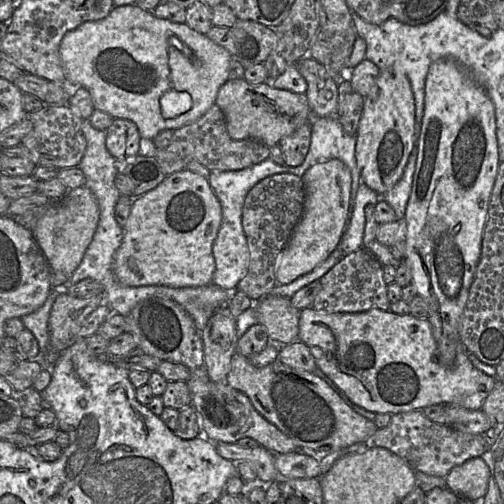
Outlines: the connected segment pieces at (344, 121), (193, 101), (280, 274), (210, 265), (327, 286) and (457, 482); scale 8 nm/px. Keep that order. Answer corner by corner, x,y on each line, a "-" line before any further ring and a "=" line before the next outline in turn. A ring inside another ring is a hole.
342,81
338,84
338,108
336,117
347,134
356,135
363,105
364,98
354,91
350,82
=
135,4
114,7
104,19
85,22
76,29
66,32
59,45
59,56
65,72
65,84
68,85
69,88
77,86
86,88
92,96
96,110
109,114
113,119
120,118
134,122
137,125
140,137
143,140
149,141
153,141
162,130
176,130
195,122
216,104
216,97
220,87
229,80
229,69
232,59
232,55
226,49
214,43
206,35
191,29
186,23
175,23
167,19
158,18
153,14
153,11
143,10
-
171,36
176,36
182,43
191,48
192,55
186,56
171,45
169,42
=
341,160
315,164
301,178
305,189
304,212
280,253
275,269
277,284
289,284
326,260
338,247
350,216
352,177
=
186,169
167,175
156,188
132,200
130,216
122,228
122,243
113,263
117,281
127,287
195,288
210,285
216,268
213,243
221,221
221,205
207,178
=
362,247
343,256
319,281
321,289
312,308
321,313
355,313
372,308
387,311
390,308
387,284
383,279
383,266
366,248
=
471,458
445,476
446,487
474,502
481,502
488,488
490,468
481,458

